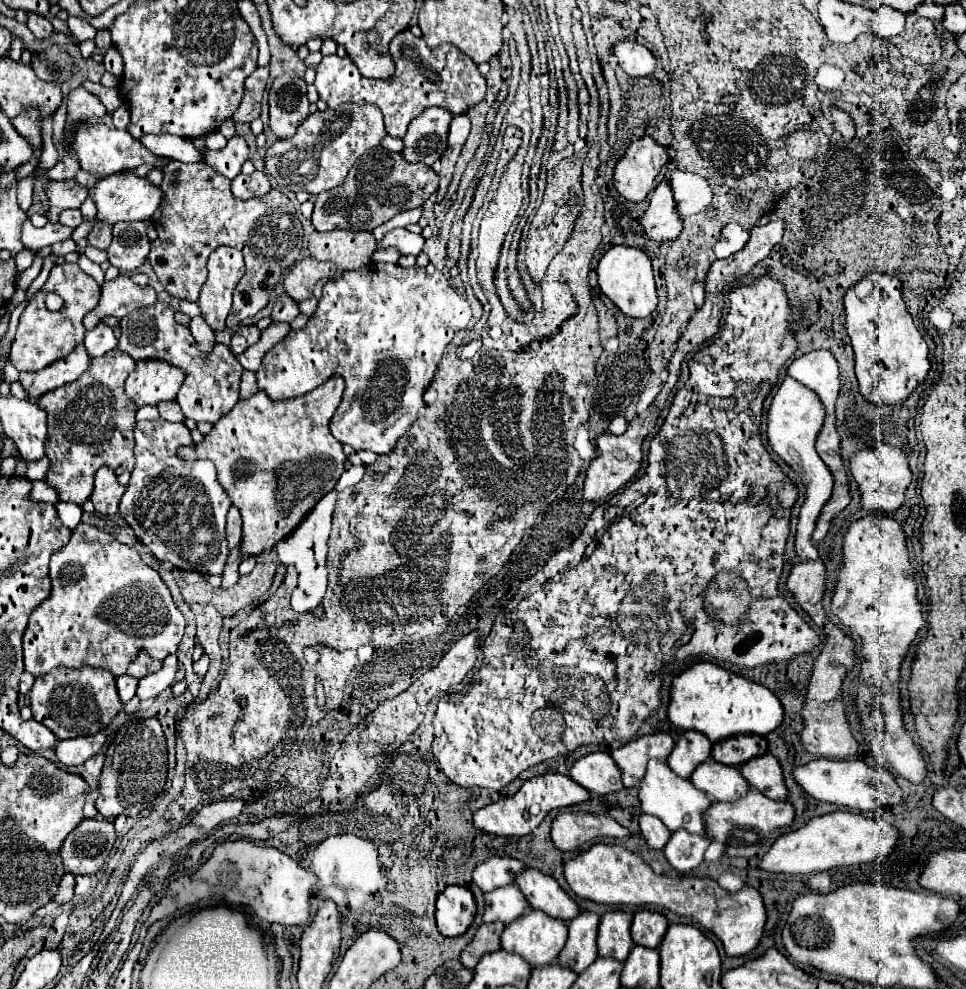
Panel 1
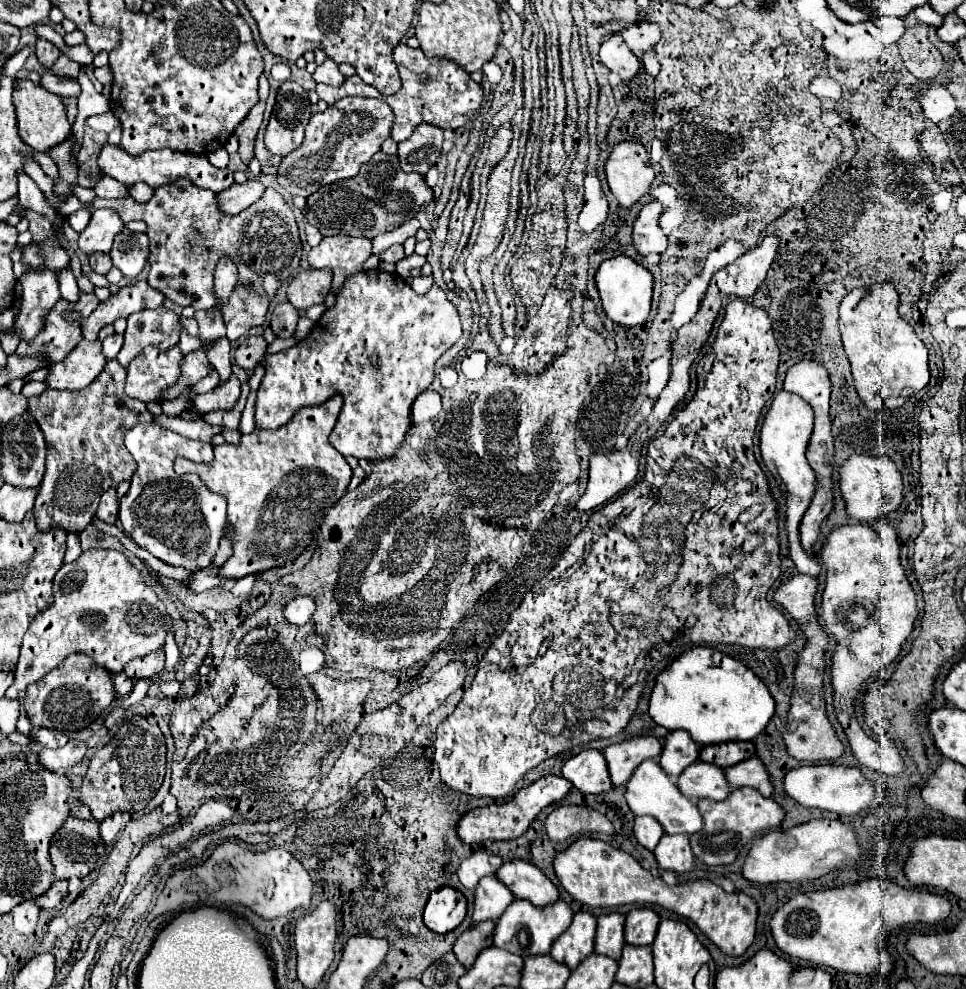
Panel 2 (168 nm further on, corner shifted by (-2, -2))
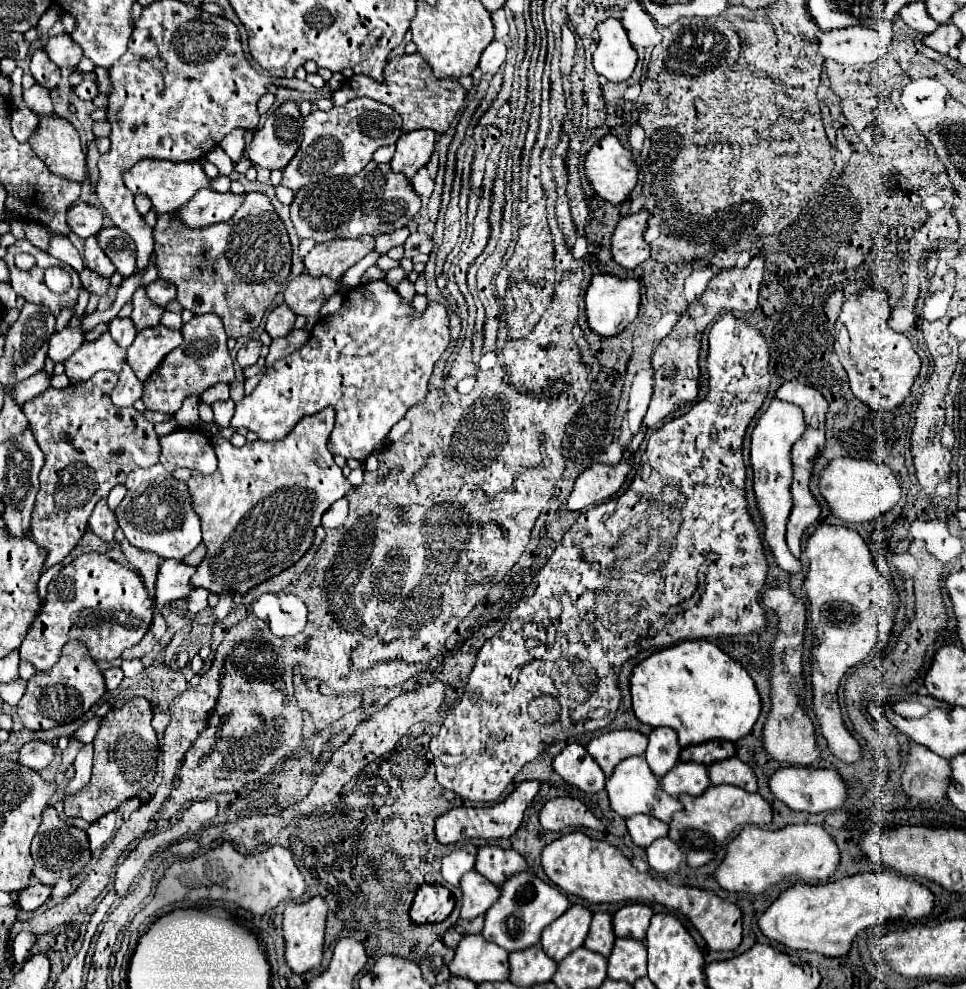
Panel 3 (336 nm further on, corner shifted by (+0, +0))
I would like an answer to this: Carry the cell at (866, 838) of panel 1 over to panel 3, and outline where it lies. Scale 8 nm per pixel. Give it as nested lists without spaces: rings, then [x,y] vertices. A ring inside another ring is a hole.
[[[790,824],[780,830],[762,830],[746,826],[728,844],[724,862],[716,870],[716,880],[730,892],[764,892],[768,886],[778,884],[784,876],[796,876],[802,882],[828,880],[840,862],[836,840],[820,824]]]

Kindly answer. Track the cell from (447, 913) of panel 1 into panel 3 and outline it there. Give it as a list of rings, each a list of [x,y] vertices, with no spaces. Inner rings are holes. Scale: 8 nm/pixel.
[[[424,884],[418,888],[414,904],[410,908],[410,918],[416,924],[442,922],[454,908],[454,896],[448,888],[440,884]]]

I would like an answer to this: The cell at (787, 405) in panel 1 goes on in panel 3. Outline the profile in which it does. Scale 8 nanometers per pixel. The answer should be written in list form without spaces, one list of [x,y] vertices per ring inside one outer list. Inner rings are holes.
[[[774,398],[768,406],[768,410],[760,416],[754,432],[752,432],[752,448],[750,448],[750,464],[754,470],[754,494],[758,500],[758,508],[764,516],[766,532],[764,538],[772,548],[772,554],[776,556],[776,562],[782,570],[788,574],[802,572],[802,562],[790,554],[790,548],[786,546],[786,522],[792,510],[792,498],[790,498],[790,482],[794,476],[794,466],[790,462],[790,450],[794,442],[802,436],[802,430],[806,430],[806,422],[802,418],[802,410],[794,406],[792,402],[782,402]]]

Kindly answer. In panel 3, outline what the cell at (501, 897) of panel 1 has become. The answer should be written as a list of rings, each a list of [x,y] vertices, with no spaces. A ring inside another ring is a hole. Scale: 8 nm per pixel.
[[[470,870],[462,876],[460,888],[464,892],[464,902],[460,912],[464,920],[482,916],[498,900],[500,894],[500,888],[494,886],[488,878],[482,878],[476,870]]]

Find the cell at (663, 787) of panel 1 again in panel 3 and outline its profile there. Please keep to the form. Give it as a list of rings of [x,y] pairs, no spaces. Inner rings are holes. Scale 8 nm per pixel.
[[[632,756],[632,758],[626,758],[624,762],[620,762],[616,766],[614,774],[606,780],[606,792],[610,798],[610,806],[624,818],[630,818],[634,814],[648,814],[648,816],[654,816],[668,824],[672,814],[682,810],[680,800],[662,790],[660,780],[648,768],[648,762],[644,756]]]

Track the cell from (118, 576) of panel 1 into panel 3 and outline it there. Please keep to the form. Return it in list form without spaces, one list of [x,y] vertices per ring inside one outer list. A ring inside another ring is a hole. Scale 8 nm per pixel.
[[[96,552],[82,554],[74,562],[64,566],[58,576],[52,578],[50,590],[46,594],[46,602],[44,602],[40,614],[36,616],[36,620],[32,622],[24,642],[20,646],[20,660],[32,664],[36,668],[36,672],[46,672],[58,662],[60,652],[66,642],[80,640],[86,644],[86,648],[94,660],[110,662],[110,660],[120,658],[124,648],[132,648],[144,638],[146,630],[150,630],[150,620],[154,620],[154,602],[146,594],[144,582],[134,570],[130,570],[128,566],[124,566],[120,562],[114,562],[106,554],[96,554]]]

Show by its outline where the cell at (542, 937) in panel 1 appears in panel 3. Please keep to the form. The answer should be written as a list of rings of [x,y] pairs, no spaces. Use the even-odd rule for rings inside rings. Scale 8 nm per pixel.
[[[520,872],[512,876],[500,890],[502,890],[500,900],[486,912],[486,924],[482,936],[506,948],[508,952],[538,946],[542,930],[570,908],[568,898],[558,888],[542,882],[532,872]]]

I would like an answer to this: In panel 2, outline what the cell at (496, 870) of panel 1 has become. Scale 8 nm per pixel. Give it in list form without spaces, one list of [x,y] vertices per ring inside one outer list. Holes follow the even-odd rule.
[[[478,850],[460,862],[456,874],[458,874],[460,882],[464,884],[464,888],[474,890],[480,878],[496,874],[496,868],[500,868],[500,862],[502,862],[500,856],[494,856],[486,850]]]

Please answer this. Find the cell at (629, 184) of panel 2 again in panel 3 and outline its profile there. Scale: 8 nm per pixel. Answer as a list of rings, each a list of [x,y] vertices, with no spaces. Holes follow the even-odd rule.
[[[614,134],[604,136],[588,152],[584,168],[596,194],[612,204],[622,204],[638,184],[634,156]]]

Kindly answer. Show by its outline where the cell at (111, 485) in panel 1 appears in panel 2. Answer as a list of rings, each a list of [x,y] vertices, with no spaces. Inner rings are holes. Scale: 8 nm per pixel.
[[[114,488],[104,492],[100,506],[98,506],[98,512],[96,512],[96,518],[100,518],[106,524],[116,524],[116,520],[118,520],[118,498],[116,498]]]

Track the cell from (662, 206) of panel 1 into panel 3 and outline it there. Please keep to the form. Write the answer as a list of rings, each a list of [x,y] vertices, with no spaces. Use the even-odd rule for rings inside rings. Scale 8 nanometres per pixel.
[[[640,210],[618,222],[612,236],[612,256],[620,266],[636,268],[650,258],[650,244],[644,240],[648,218],[648,210]]]

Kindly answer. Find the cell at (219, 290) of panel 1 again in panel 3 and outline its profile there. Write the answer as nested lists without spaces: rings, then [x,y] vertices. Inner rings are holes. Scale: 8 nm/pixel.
[[[216,314],[194,316],[190,322],[182,326],[182,336],[184,336],[182,346],[170,352],[164,358],[160,370],[154,374],[154,378],[150,378],[144,384],[142,402],[146,404],[148,410],[158,410],[172,416],[186,396],[190,394],[200,396],[208,386],[214,386],[218,382],[230,384],[234,380],[234,364],[226,346],[228,338],[224,334],[222,320]]]

